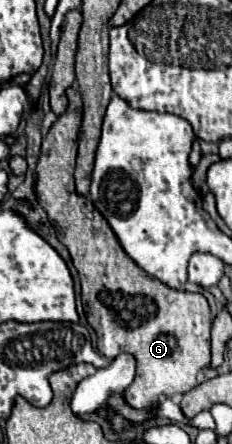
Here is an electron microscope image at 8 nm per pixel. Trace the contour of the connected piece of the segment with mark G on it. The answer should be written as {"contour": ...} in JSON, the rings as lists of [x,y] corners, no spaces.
{"contour":[[[75,88],[67,90],[67,98],[67,112],[57,118],[49,134],[43,138],[35,182],[37,200],[47,212],[53,228],[61,232],[59,240],[67,246],[73,266],[79,272],[83,300],[89,308],[89,324],[95,328],[99,338],[97,350],[107,358],[115,358],[121,352],[135,356],[137,372],[133,382],[125,388],[123,398],[133,408],[149,408],[173,394],[183,394],[195,388],[197,374],[209,366],[209,304],[201,294],[171,290],[157,278],[145,274],[125,254],[107,220],[93,208],[93,202],[73,190],[73,166],[83,102]]]}

